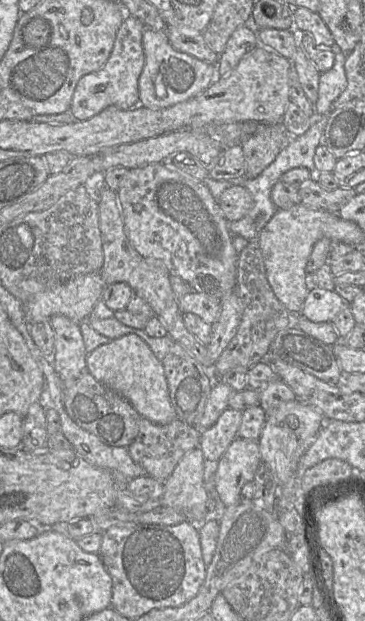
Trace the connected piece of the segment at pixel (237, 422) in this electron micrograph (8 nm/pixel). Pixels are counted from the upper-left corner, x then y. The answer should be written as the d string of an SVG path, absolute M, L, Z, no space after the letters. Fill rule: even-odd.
M226 409L214 425L203 431L199 448L208 461L218 461L230 444L239 437L238 431L242 421L242 411Z

